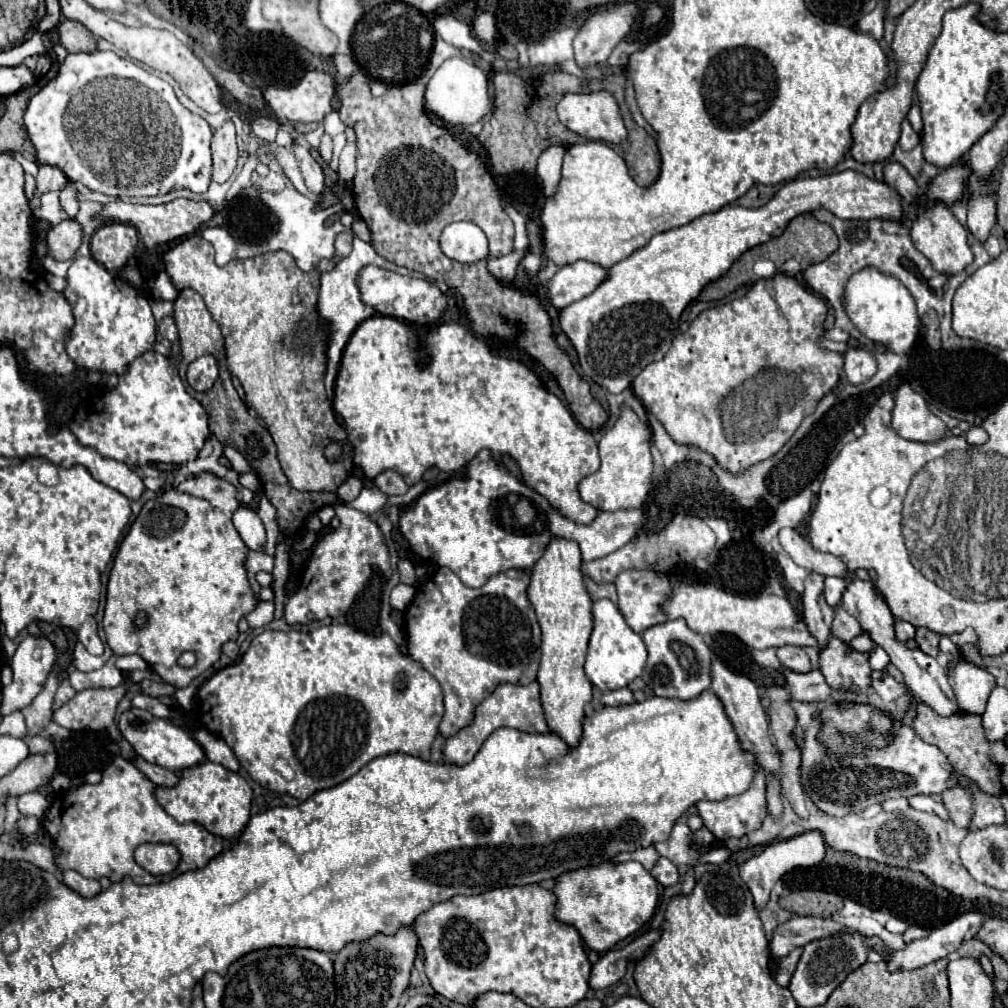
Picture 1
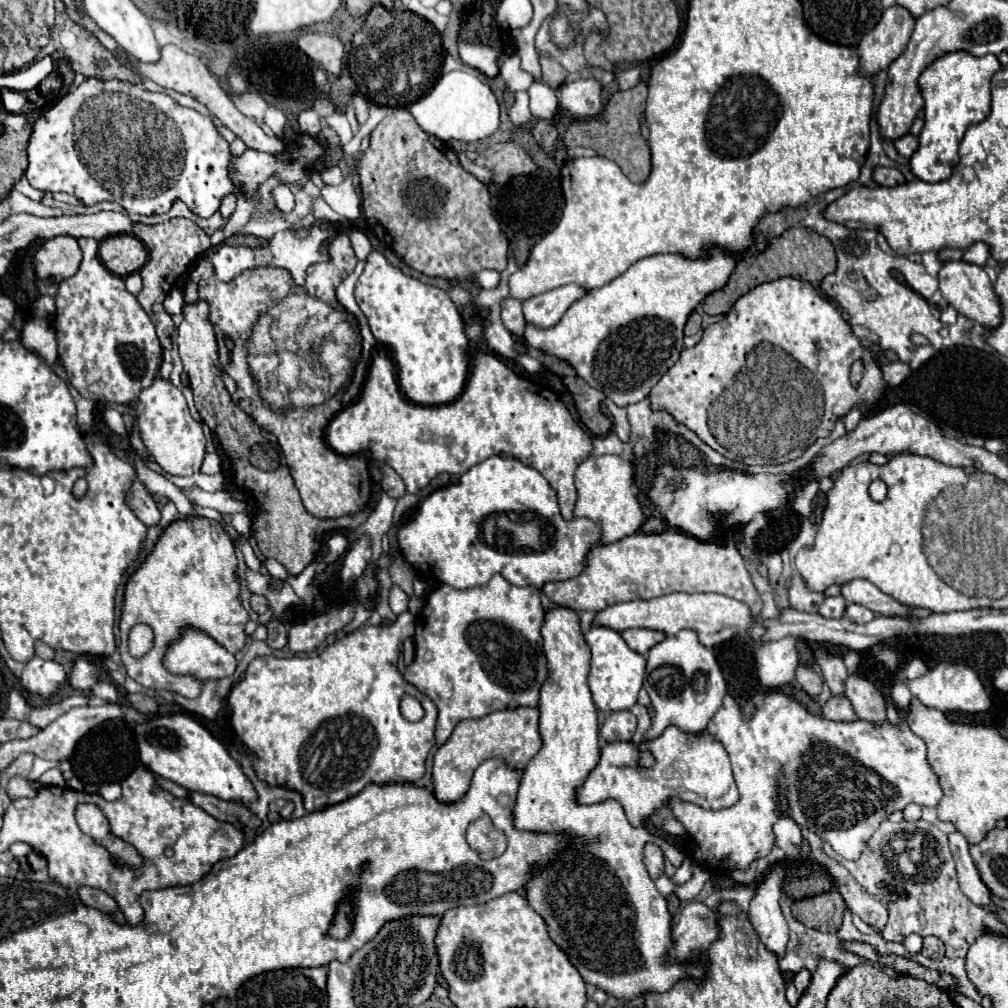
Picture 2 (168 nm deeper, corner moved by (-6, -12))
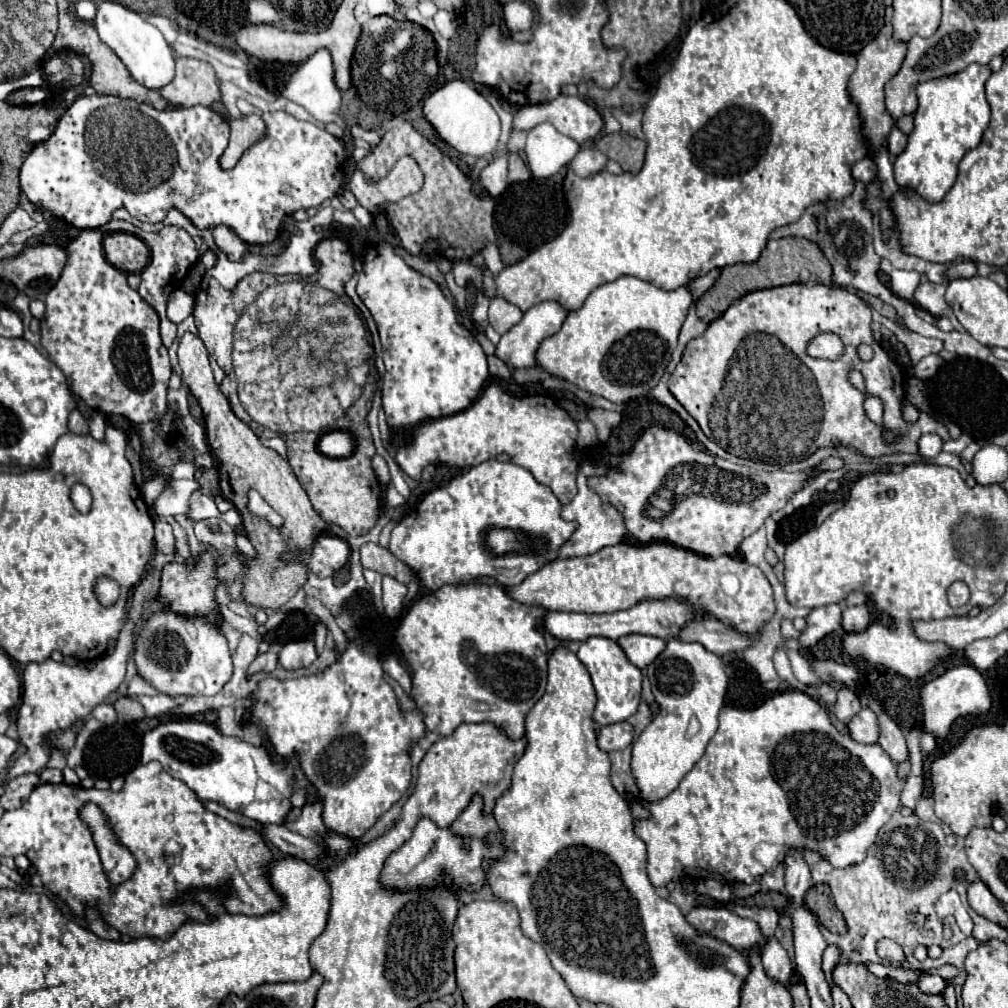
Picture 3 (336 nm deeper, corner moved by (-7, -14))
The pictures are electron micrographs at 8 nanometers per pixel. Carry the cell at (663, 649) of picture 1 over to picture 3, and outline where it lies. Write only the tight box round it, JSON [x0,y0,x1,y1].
[631,639,727,803]

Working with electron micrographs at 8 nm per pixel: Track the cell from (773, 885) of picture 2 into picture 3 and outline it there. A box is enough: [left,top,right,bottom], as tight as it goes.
[761,935,793,985]

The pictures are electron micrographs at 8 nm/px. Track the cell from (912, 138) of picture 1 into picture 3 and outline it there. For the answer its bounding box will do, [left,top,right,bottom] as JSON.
[887,127,907,155]

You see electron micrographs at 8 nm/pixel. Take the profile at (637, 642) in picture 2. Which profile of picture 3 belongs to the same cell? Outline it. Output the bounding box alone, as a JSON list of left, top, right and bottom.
[617,635,665,669]

